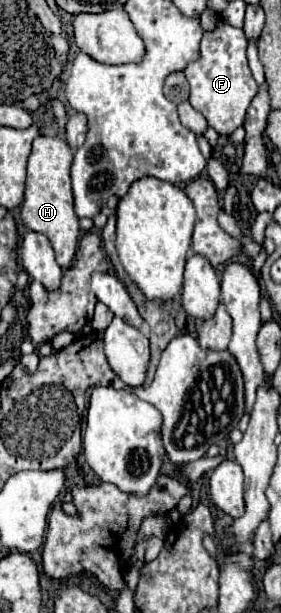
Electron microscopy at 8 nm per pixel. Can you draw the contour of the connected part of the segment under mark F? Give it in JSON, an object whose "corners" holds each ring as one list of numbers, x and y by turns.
{"corners":[[219,21,213,33,205,33,201,41,201,57,195,63,189,63,185,77,191,85,191,105,207,119,219,135,229,135,243,125,243,115,251,99,257,93,257,83,247,65,247,39,241,29,235,29]]}

